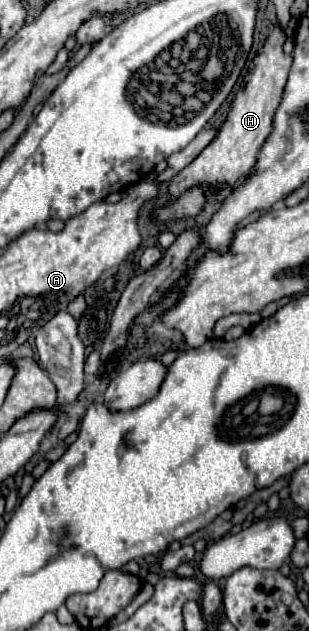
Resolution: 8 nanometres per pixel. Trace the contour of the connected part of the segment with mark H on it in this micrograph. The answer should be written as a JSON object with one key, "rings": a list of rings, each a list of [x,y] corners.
{"rings":[[[272,26],[262,52],[254,58],[252,66],[248,68],[244,86],[236,94],[232,110],[226,118],[222,130],[218,132],[216,140],[210,146],[206,146],[190,166],[186,166],[180,174],[176,174],[172,178],[172,182],[168,186],[170,200],[176,200],[180,194],[184,194],[186,190],[190,190],[194,186],[204,186],[204,188],[212,188],[212,190],[220,190],[224,186],[236,186],[236,182],[240,178],[244,178],[244,174],[248,174],[248,170],[254,166],[264,140],[272,132],[272,118],[282,100],[282,90],[286,86],[286,78],[288,78],[288,72],[292,66],[292,56],[284,54],[284,50],[282,50],[284,40],[286,40],[286,36],[284,36],[282,28]]]}

